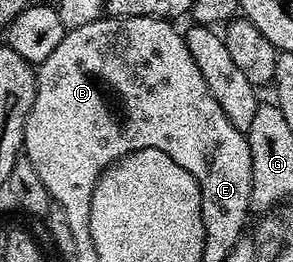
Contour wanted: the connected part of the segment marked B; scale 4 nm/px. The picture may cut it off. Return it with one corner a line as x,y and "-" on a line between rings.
152,16
101,17
91,24
67,30
60,45
56,45
56,49
52,49
52,53
48,53
46,60
37,68
34,100
26,118
26,128
22,131
24,155
32,161
32,165
36,165
36,173
40,173
40,181
44,181
44,189
48,189
51,200
61,207
67,219
73,221
75,244
89,245
92,241
92,236
86,235
86,226
82,218
86,216
86,199
90,199
90,187
94,184
99,167
125,160
126,156
132,155
132,149
136,147
153,151
162,150
164,154
170,152
174,155
174,159
178,159
180,166
183,163
238,163
238,171
246,167
246,187
252,189
252,153
248,149
246,136
228,121
228,117
224,117
224,109
216,105
216,97
212,97
208,85
204,85
204,76
201,75
200,69
196,69
196,61
192,61
192,53
188,53
183,32
177,31
173,25
175,24
169,18

